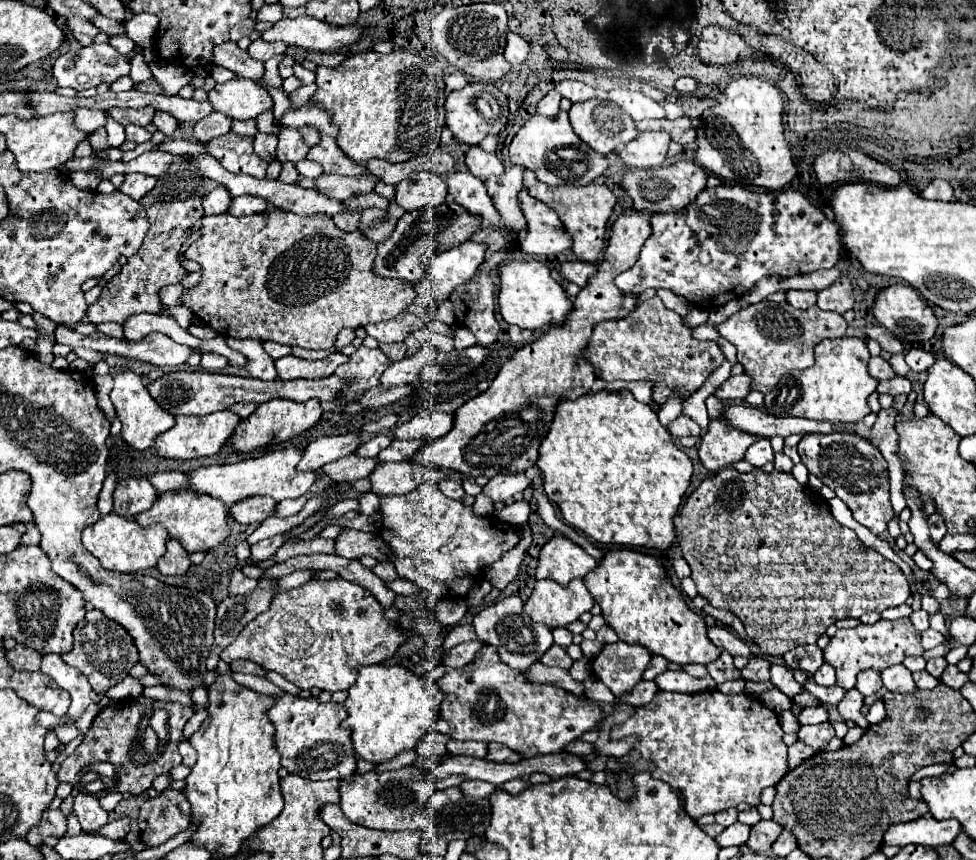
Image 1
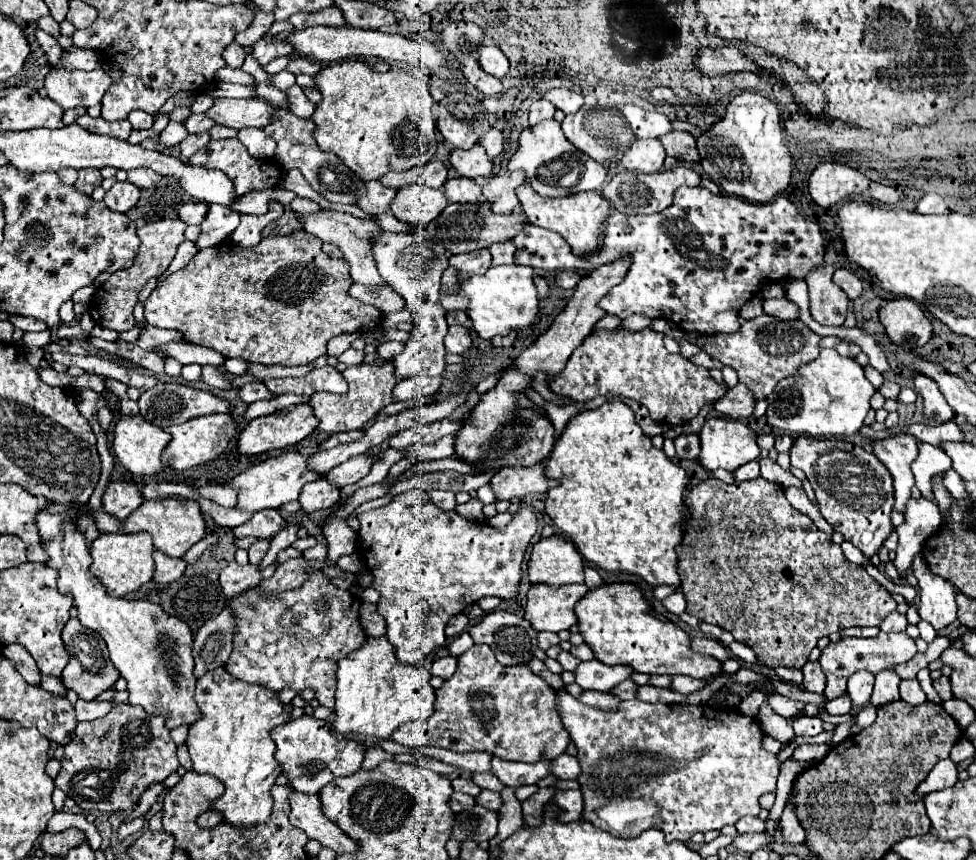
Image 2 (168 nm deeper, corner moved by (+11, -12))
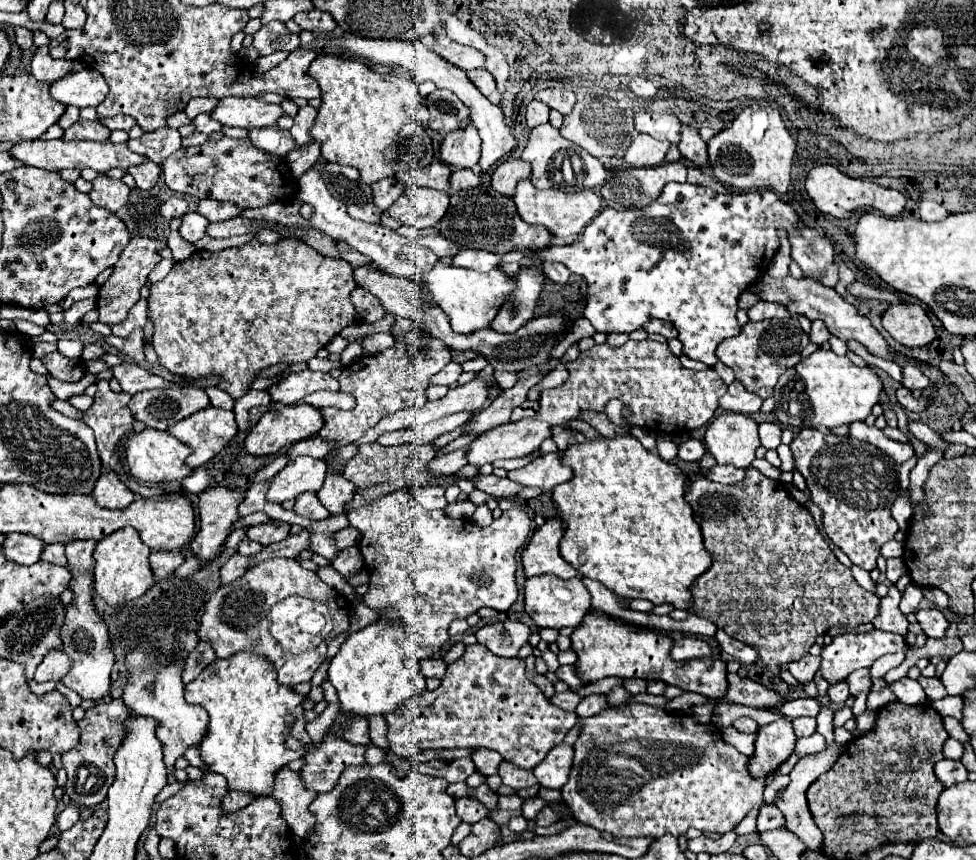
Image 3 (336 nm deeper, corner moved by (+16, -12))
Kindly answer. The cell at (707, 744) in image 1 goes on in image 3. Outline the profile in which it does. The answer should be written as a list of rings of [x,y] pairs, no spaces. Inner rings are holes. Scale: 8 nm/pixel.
[[[634,703],[634,705],[622,707],[622,709],[604,709],[598,715],[592,715],[592,717],[580,719],[580,721],[584,723],[584,727],[582,727],[582,733],[580,733],[578,741],[574,743],[574,765],[572,765],[572,773],[570,773],[568,783],[562,787],[562,799],[570,807],[572,815],[584,825],[590,825],[598,831],[612,833],[614,837],[662,837],[666,833],[672,833],[674,837],[680,837],[690,827],[696,827],[700,831],[728,833],[748,815],[748,811],[752,807],[762,805],[762,791],[764,791],[766,781],[750,777],[750,773],[746,769],[750,759],[746,755],[742,755],[738,749],[734,749],[732,745],[728,745],[722,739],[720,729],[712,723],[700,725],[688,713],[670,713],[662,707],[652,707],[652,705],[642,705],[642,703]]]

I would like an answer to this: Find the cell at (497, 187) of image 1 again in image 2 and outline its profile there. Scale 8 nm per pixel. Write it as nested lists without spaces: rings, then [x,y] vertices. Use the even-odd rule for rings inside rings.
[[[505,171],[505,175],[493,175],[487,185],[483,187],[483,195],[485,199],[491,203],[493,213],[497,215],[505,215],[505,213],[513,213],[519,207],[519,199],[515,195],[515,187],[519,187],[525,181],[525,173],[523,171],[515,171],[509,173]]]

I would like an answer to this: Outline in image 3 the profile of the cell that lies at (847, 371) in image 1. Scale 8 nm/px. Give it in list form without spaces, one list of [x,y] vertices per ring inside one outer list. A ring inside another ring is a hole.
[[[820,347],[808,359],[780,375],[774,389],[774,417],[792,427],[836,427],[864,421],[880,401],[882,381],[872,367],[856,367],[848,357],[838,357],[828,347]]]

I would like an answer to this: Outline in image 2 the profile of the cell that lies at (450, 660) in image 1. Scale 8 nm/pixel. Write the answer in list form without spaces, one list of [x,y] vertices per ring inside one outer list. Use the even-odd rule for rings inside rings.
[[[447,655],[443,659],[437,659],[431,665],[431,673],[433,675],[439,675],[443,679],[449,679],[455,673],[455,669],[457,669],[457,657],[453,657],[453,655]]]

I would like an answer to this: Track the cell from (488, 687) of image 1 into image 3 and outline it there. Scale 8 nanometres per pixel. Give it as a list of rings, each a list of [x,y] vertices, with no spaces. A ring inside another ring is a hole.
[[[480,643],[468,645],[466,653],[458,661],[448,665],[442,685],[436,691],[424,691],[420,693],[420,697],[412,697],[412,701],[408,701],[408,705],[404,705],[400,713],[390,713],[386,717],[390,751],[398,757],[410,757],[414,753],[414,747],[416,749],[486,747],[498,751],[506,761],[512,761],[522,769],[534,769],[540,761],[544,761],[548,751],[564,741],[566,733],[574,727],[576,719],[578,717],[574,713],[550,705],[548,697],[544,697],[544,693],[526,677],[522,659],[496,657]]]

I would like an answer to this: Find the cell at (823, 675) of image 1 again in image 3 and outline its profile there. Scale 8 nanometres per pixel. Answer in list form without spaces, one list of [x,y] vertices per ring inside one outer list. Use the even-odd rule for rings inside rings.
[[[804,655],[800,661],[796,663],[790,663],[788,665],[788,671],[800,681],[800,683],[808,683],[814,679],[814,673],[818,671],[820,667],[820,657],[814,657],[814,655]]]

